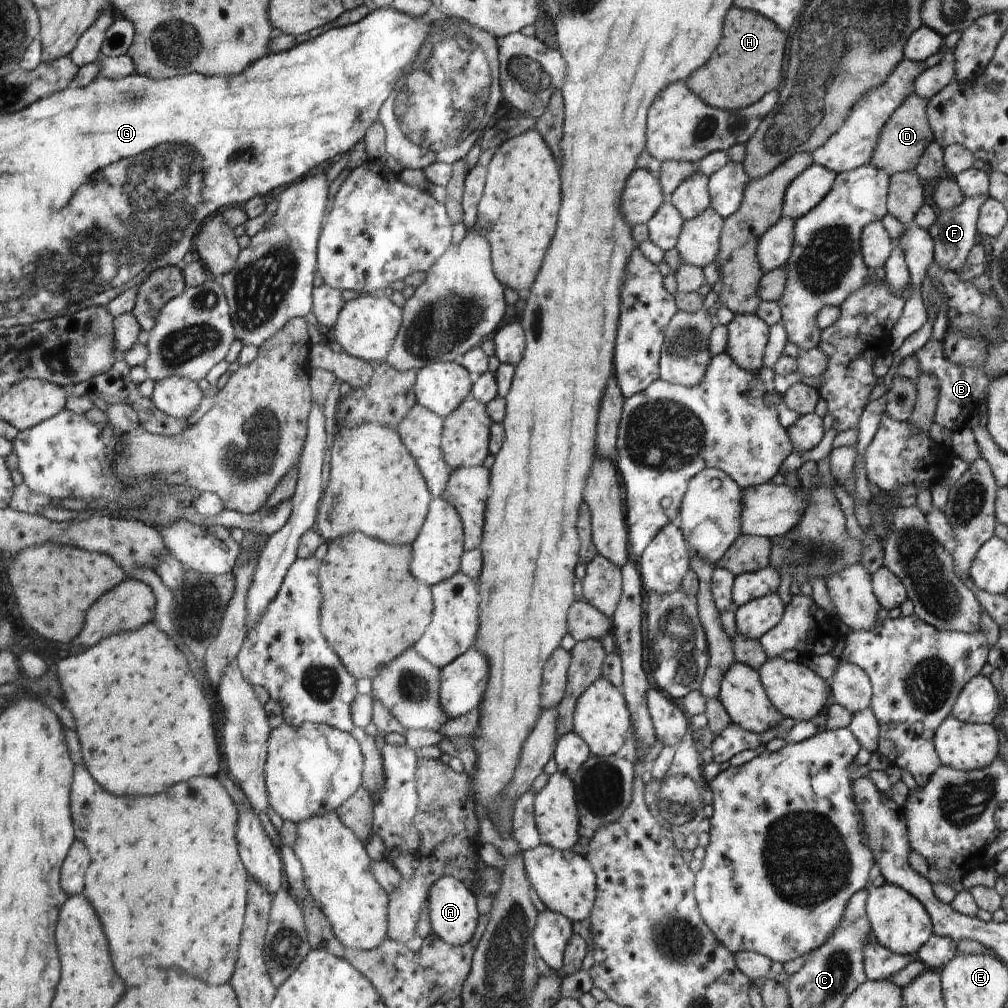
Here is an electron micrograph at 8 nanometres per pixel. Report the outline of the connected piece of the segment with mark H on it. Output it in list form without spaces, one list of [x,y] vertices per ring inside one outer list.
[[[734,8],[730,10],[730,18],[726,18],[726,38],[722,38],[718,54],[714,54],[708,66],[698,70],[698,74],[694,74],[694,78],[688,78],[686,82],[690,82],[690,90],[698,90],[698,94],[702,94],[702,99],[710,102],[711,107],[716,104],[716,107],[722,110],[745,109],[758,102],[766,92],[776,90],[780,86],[784,46],[786,36],[774,24],[773,19],[766,18],[757,11]]]

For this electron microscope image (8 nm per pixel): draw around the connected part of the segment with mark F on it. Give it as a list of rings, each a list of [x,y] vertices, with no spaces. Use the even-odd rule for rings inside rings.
[[[989,196],[965,197],[956,210],[945,210],[936,215],[936,222],[928,228],[928,234],[934,242],[934,262],[942,267],[942,270],[957,272],[967,264],[967,258],[972,246],[976,244],[977,220],[984,204]]]

